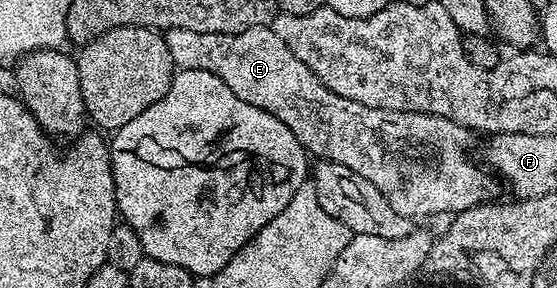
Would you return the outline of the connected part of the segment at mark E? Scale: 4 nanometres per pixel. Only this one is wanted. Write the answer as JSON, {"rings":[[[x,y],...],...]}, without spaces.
{"rings":[[[268,26],[250,28],[237,34],[190,32],[186,28],[174,28],[163,31],[163,36],[177,68],[218,75],[226,88],[238,96],[238,100],[246,100],[246,104],[254,104],[254,108],[262,108],[262,112],[270,112],[270,116],[282,120],[309,155],[345,164],[346,168],[369,180],[400,216],[413,220],[440,213],[452,216],[499,197],[499,179],[480,169],[470,156],[474,134],[468,127],[461,126],[452,118],[426,112],[370,108],[366,104],[358,104],[358,100],[346,100],[346,96],[330,92],[326,84],[322,84],[322,80],[318,80],[318,76],[314,76],[314,72],[310,72],[298,56],[294,56],[294,52],[290,52],[290,48],[286,48],[286,44],[282,44],[279,36]]]}

